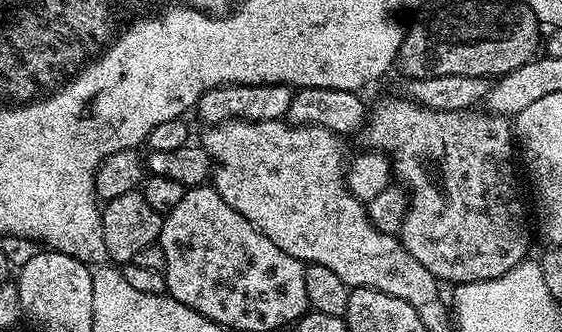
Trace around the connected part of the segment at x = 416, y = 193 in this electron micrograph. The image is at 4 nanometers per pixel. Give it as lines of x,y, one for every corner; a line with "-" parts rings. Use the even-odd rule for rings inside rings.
400,95
370,106
361,137
367,140
368,150
390,157
394,176
409,198
407,214
397,236
405,251
439,282
451,281
450,284
456,286
497,279
528,260
527,248
531,245
531,233
527,230
529,205
523,202
519,181
515,178
517,145
508,118
486,111
433,111

